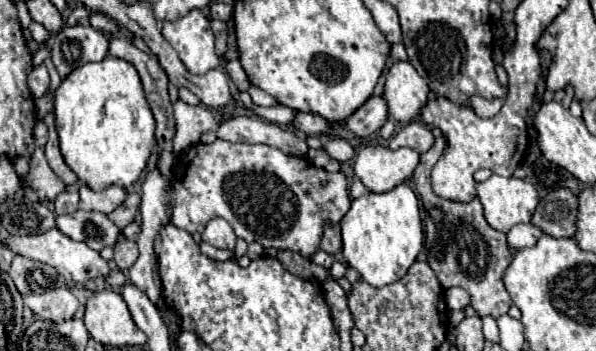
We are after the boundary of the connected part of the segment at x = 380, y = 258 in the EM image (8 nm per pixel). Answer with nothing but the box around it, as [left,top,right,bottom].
[339,184,423,286]

